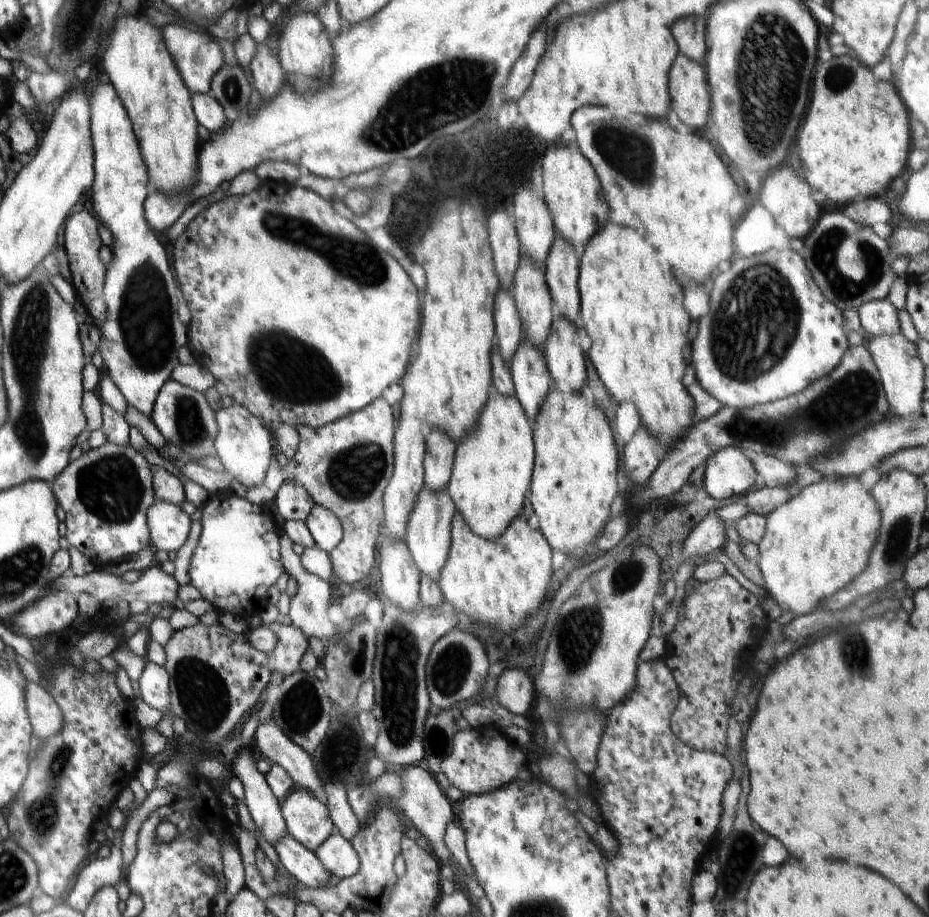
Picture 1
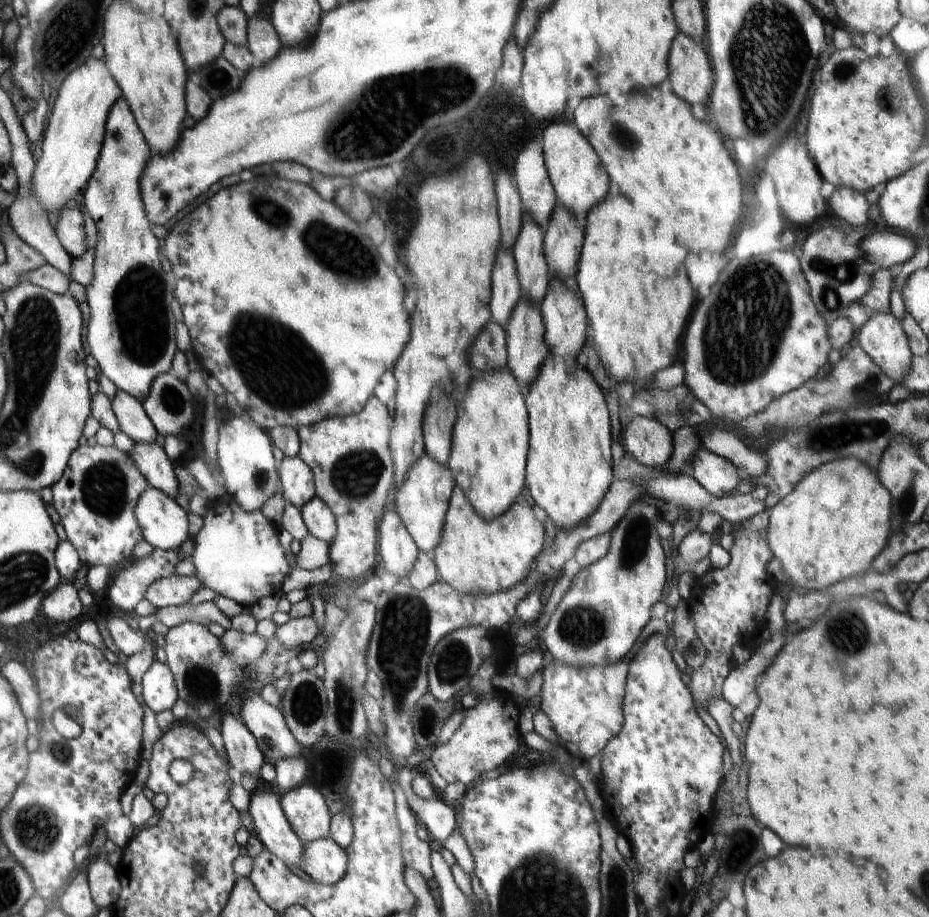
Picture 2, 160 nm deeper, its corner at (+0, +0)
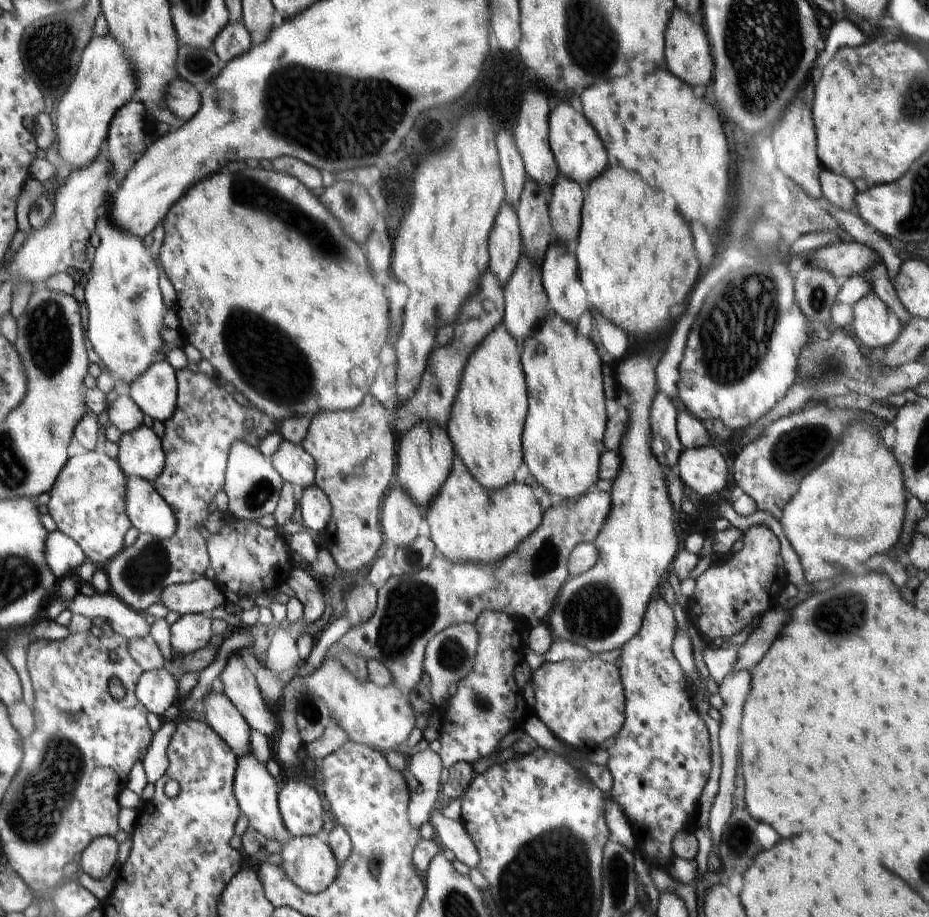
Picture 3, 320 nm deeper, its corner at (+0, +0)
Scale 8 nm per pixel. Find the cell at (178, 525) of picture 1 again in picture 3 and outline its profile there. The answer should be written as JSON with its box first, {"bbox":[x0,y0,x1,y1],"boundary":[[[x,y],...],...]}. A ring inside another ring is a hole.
{"bbox":[125,476,176,539],"boundary":[[[126,476],[125,511],[131,526],[140,533],[165,539],[171,537],[176,528],[171,506],[145,478]]]}

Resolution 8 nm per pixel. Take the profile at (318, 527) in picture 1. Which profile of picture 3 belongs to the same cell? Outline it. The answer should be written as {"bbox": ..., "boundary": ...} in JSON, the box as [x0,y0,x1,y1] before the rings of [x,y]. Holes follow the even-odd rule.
{"bbox":[299,484,331,534],"boundary":[[[312,484],[303,489],[299,502],[302,522],[306,527],[317,534],[324,531],[331,517],[331,502],[327,494]]]}

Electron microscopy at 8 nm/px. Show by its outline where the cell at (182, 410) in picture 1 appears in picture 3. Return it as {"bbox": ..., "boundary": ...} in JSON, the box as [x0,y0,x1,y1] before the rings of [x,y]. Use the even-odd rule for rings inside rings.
{"bbox":[130,360,178,422],"boundary":[[[166,360],[152,364],[147,372],[130,385],[130,396],[146,416],[164,422],[178,408],[178,376]]]}

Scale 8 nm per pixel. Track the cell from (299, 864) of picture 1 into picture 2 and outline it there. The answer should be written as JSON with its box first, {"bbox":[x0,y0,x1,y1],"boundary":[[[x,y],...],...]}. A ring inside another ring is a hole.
{"bbox":[248,783,304,865],"boundary":[[[265,783],[250,791],[248,812],[264,850],[287,865],[299,865],[304,844],[292,830],[281,799],[272,791],[271,785]]]}

